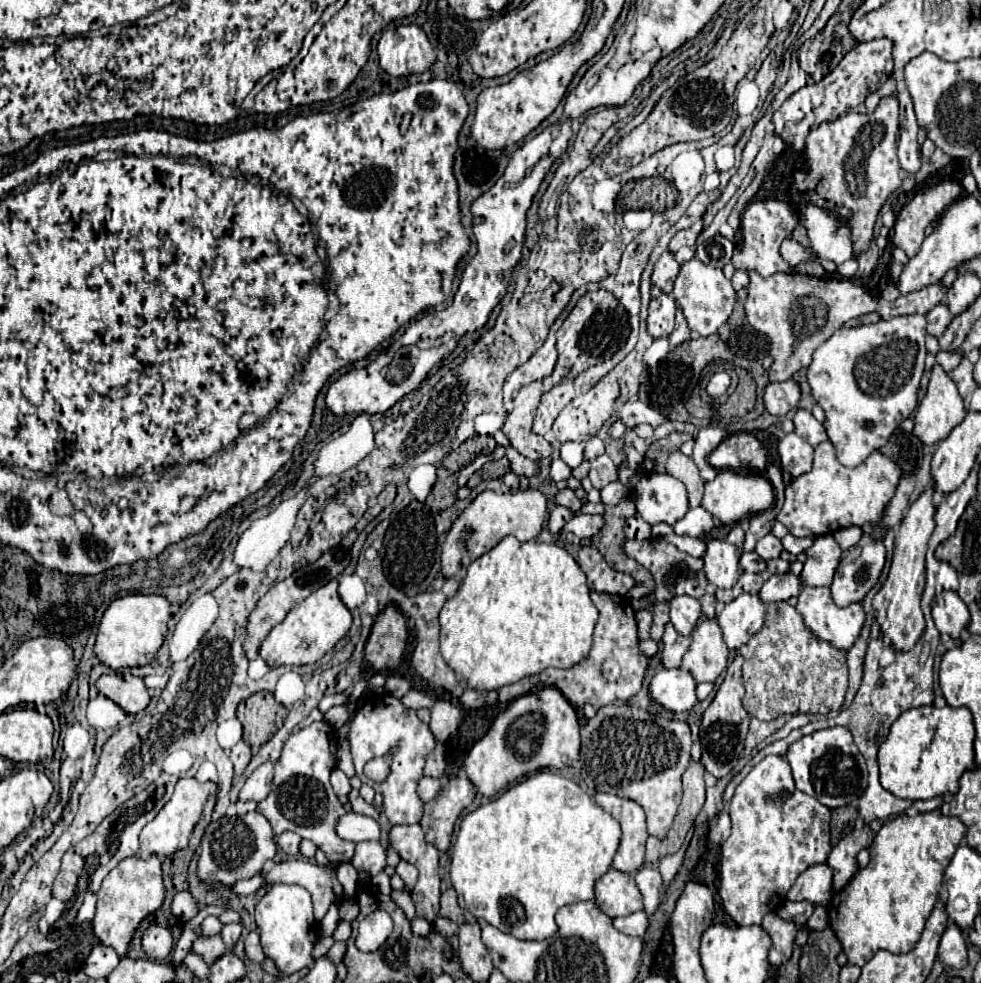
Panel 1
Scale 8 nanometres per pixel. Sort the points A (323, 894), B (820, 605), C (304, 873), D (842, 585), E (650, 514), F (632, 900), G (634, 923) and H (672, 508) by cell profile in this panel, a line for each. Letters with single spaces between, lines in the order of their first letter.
A C
B
D
E H
F
G

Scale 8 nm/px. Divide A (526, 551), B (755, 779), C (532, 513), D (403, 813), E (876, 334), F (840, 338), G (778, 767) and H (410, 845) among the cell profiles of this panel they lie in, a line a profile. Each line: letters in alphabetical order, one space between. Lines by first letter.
A
B G
C
D
E F
H

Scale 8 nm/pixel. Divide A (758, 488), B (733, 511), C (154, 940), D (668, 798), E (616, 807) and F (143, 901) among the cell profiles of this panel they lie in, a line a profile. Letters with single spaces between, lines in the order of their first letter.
A B
C
D
E
F

